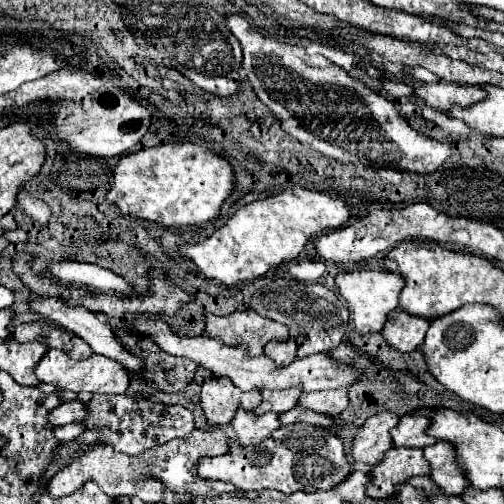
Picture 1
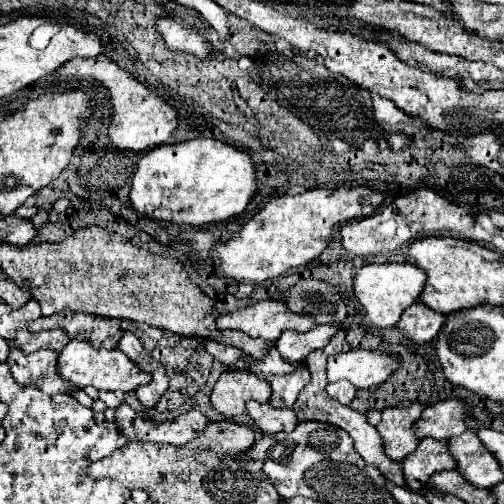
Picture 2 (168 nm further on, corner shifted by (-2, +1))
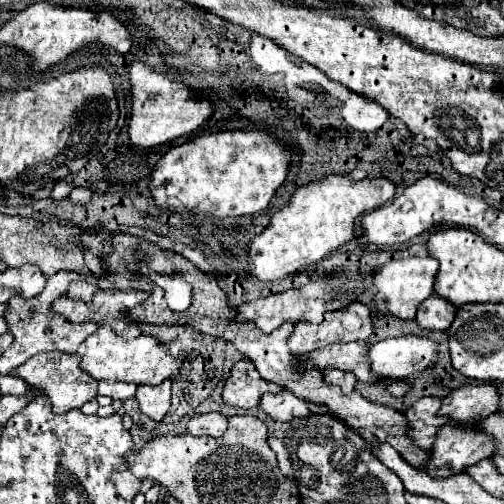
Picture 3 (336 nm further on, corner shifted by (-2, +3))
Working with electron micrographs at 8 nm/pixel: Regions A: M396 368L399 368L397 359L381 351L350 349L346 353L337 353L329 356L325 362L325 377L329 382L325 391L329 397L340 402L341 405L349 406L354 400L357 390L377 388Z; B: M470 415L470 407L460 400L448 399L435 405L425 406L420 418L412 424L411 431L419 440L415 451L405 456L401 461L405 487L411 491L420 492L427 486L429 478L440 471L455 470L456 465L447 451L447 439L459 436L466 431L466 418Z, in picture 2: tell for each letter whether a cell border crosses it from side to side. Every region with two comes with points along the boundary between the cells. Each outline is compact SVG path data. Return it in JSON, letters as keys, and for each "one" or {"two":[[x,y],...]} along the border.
{"A":{"two":[[329,383],[346,379],[356,390]]},"B":{"two":[[419,440],[425,437],[444,438],[446,440]]}}

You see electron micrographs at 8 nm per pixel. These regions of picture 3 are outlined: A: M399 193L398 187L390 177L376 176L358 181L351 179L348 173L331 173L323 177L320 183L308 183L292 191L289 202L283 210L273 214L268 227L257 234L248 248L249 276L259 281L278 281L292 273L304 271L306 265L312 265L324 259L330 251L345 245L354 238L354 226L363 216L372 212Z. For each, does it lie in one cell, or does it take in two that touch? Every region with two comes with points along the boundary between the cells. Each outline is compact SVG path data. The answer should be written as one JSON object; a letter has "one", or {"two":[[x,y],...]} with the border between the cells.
{"A":"one"}

